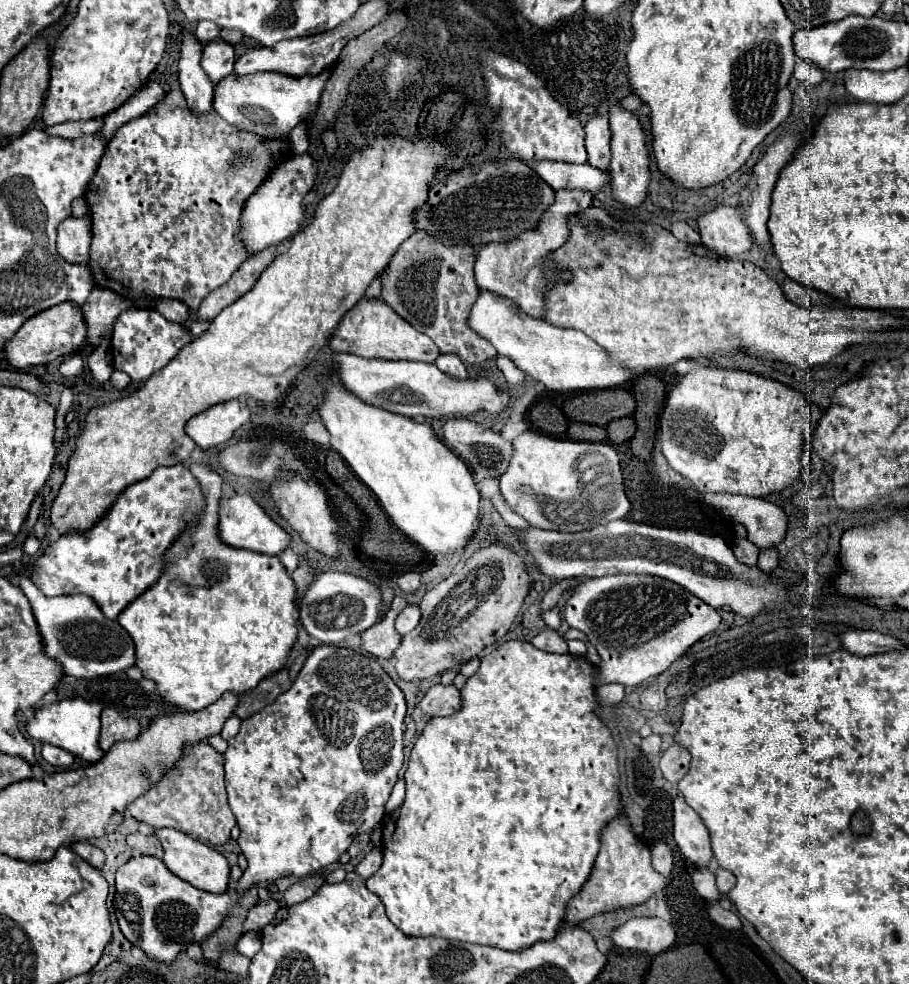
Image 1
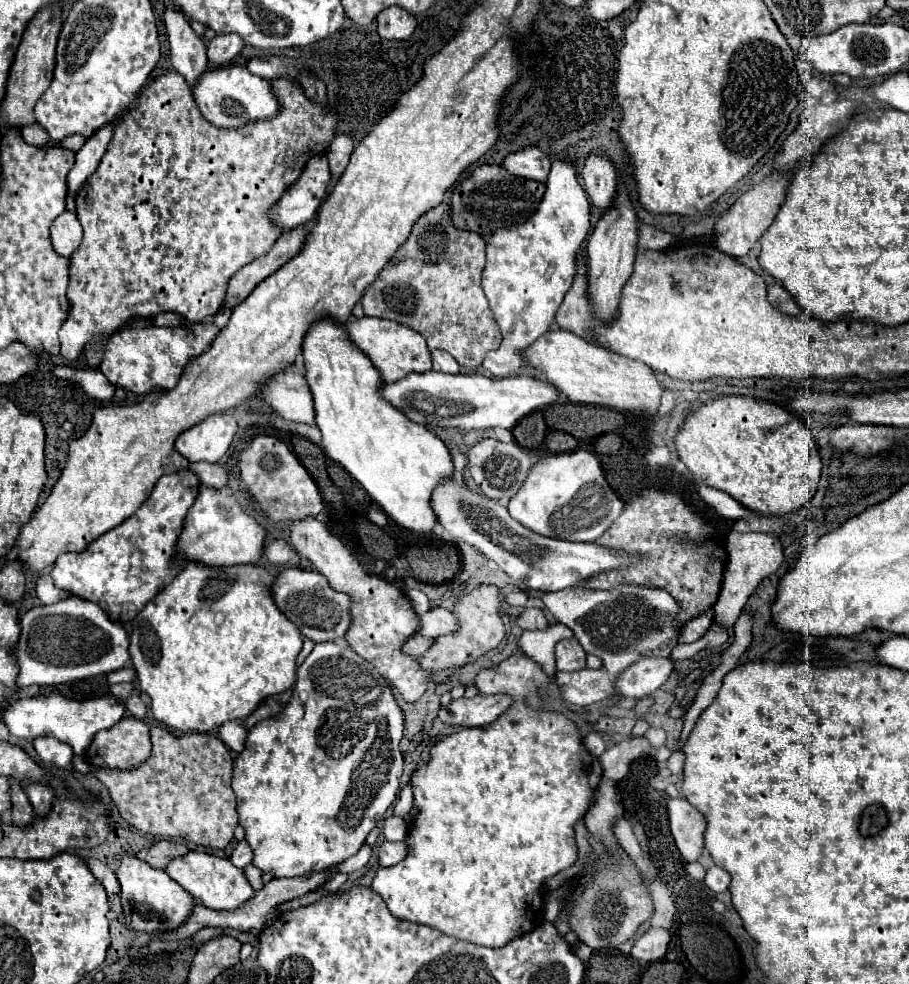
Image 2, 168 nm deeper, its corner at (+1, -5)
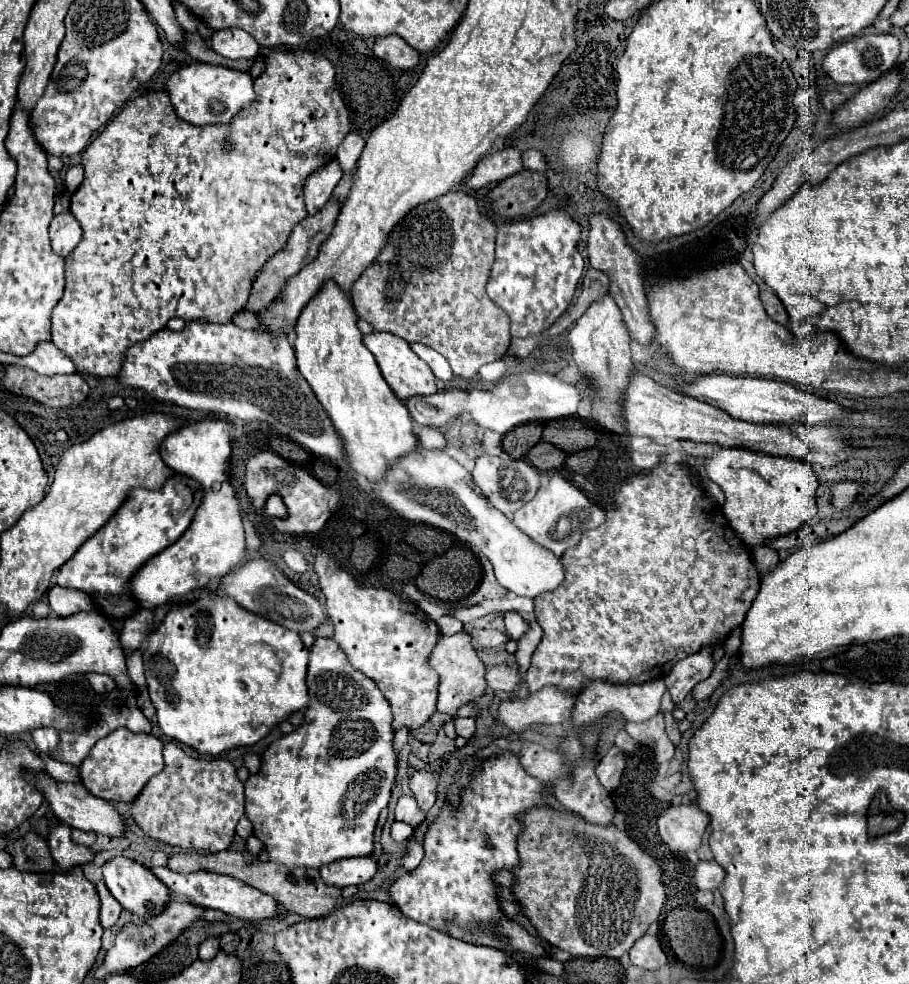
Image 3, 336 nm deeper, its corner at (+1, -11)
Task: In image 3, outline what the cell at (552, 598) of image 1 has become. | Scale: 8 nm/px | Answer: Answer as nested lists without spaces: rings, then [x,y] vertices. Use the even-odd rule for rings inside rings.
[[[506,612],[506,614],[504,614],[504,622],[506,622],[508,634],[510,634],[514,640],[518,640],[518,638],[528,630],[528,624],[526,624],[516,612]]]

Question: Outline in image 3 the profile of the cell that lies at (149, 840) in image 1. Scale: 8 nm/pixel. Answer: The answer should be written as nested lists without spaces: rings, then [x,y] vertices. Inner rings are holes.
[[[222,850],[216,854],[176,854],[168,860],[168,868],[174,872],[198,872],[198,870],[208,870],[216,874],[226,874],[232,878],[238,878],[260,892],[270,894],[274,900],[278,900],[288,912],[300,914],[304,918],[324,918],[330,912],[334,912],[342,904],[342,888],[332,888],[330,884],[324,884],[320,880],[320,872],[314,868],[284,868],[284,864],[276,864],[272,860],[262,862],[256,856],[248,852],[232,852],[232,850]]]

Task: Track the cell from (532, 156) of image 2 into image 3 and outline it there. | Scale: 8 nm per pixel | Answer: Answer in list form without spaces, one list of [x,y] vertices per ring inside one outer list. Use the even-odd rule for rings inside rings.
[[[504,148],[492,154],[486,154],[476,166],[474,172],[464,180],[468,188],[484,188],[490,182],[502,182],[522,170],[522,152],[516,148]]]

